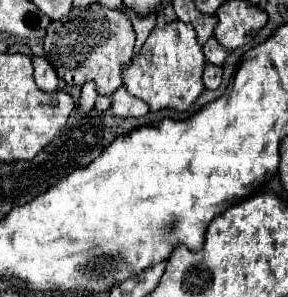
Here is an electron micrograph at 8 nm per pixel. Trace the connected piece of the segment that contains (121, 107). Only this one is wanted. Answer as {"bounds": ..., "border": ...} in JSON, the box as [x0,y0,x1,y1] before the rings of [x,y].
{"bounds":[111,85,149,117],"border":[[[121,85],[111,95],[111,111],[115,117],[143,117],[149,111],[149,105],[145,101],[139,101],[139,97],[131,97],[127,87]]]}

